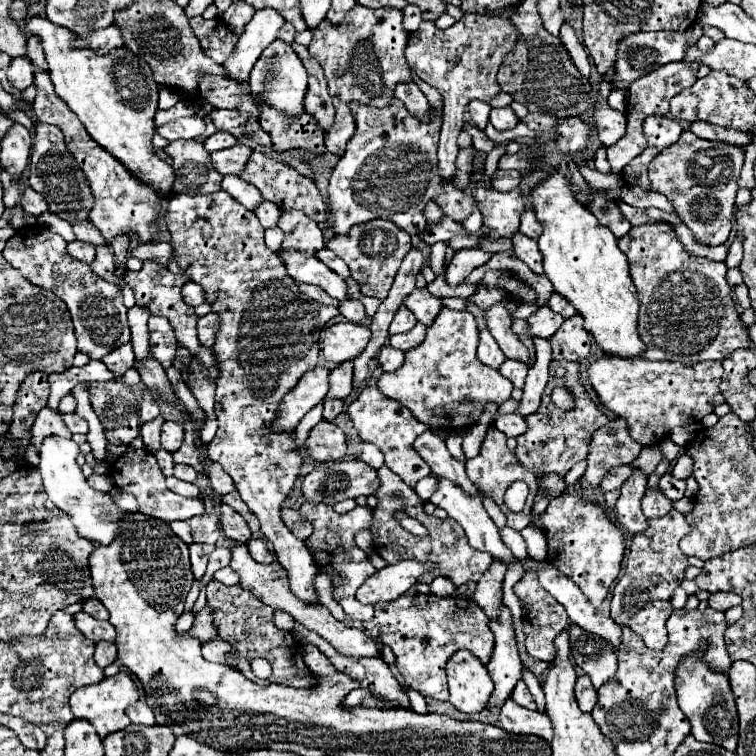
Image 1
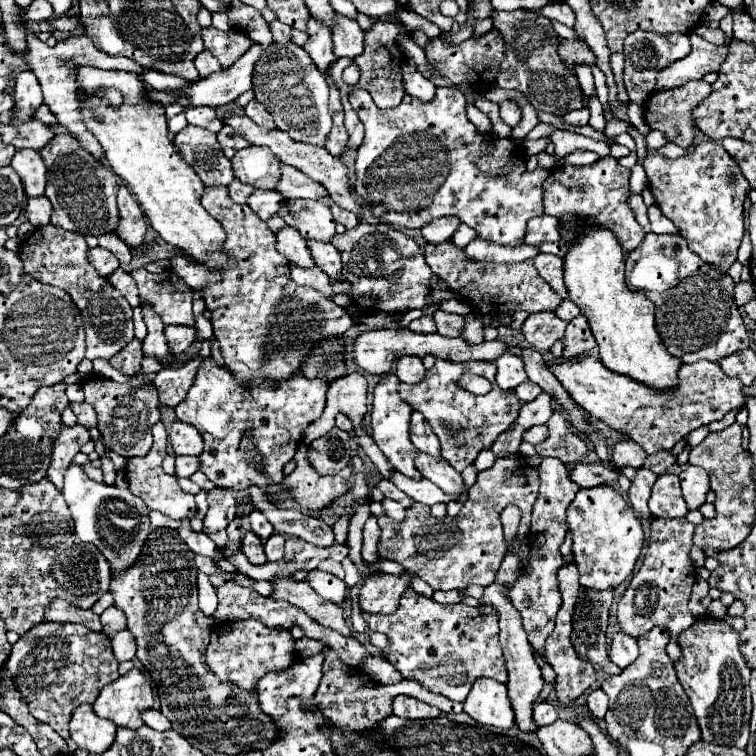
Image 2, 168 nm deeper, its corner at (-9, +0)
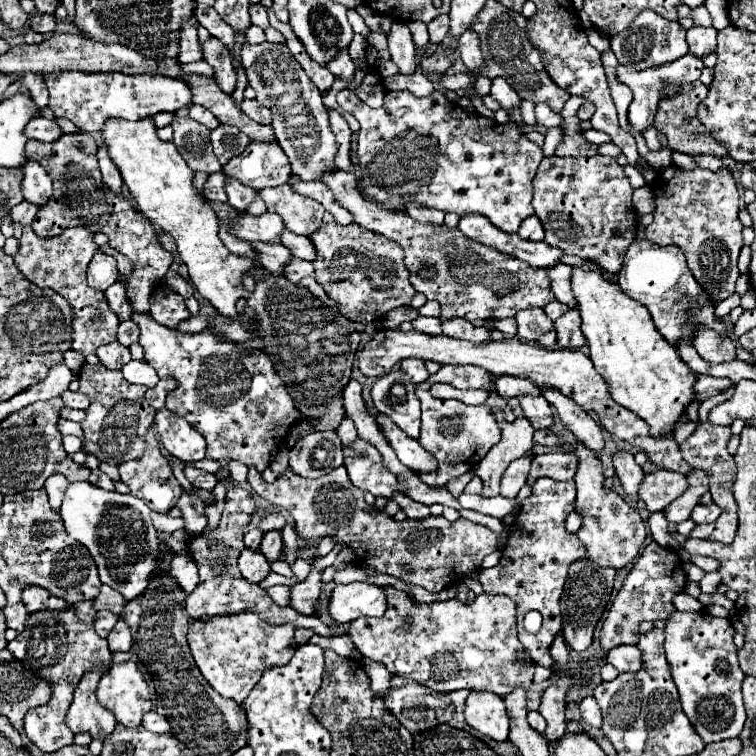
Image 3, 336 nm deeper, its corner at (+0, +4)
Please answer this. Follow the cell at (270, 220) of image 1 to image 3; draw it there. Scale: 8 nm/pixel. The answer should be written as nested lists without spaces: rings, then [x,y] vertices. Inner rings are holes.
[[[229,177],[229,181],[225,181],[225,193],[227,193],[229,205],[235,207],[237,211],[245,211],[245,207],[257,197],[257,191],[245,187],[243,183],[239,183],[233,177]]]

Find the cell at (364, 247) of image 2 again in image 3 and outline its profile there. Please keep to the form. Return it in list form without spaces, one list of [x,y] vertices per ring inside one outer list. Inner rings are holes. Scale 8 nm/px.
[[[335,221],[321,223],[309,239],[317,251],[313,261],[315,281],[349,321],[371,323],[401,305],[409,305],[417,293],[409,283],[409,271],[403,265],[403,251],[397,243],[367,231],[357,223],[343,227]]]

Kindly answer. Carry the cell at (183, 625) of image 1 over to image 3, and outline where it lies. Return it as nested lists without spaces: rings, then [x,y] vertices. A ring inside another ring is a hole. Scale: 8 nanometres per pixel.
[[[175,555],[173,561],[171,561],[171,569],[169,571],[171,571],[171,577],[177,581],[177,585],[181,585],[181,589],[185,593],[191,593],[197,587],[197,583],[199,583],[197,565],[187,555]]]

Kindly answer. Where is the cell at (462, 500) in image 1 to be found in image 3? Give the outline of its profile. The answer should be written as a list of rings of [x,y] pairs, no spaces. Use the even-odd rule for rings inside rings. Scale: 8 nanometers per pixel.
[[[377,413],[375,421],[377,421],[381,433],[385,435],[385,439],[389,441],[389,445],[393,447],[395,455],[399,457],[399,461],[405,467],[409,467],[417,473],[429,473],[429,471],[437,469],[437,461],[433,459],[433,455],[425,453],[425,449],[415,439],[411,439],[407,433],[397,429],[397,425],[393,425],[393,421],[389,421],[389,417]]]

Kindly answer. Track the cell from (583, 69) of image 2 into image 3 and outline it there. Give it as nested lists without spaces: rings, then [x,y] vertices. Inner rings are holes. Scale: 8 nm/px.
[[[573,95],[559,113],[563,117],[563,123],[561,123],[563,139],[555,149],[557,157],[593,157],[593,155],[597,155],[597,145],[589,143],[583,137],[583,131],[579,127],[581,121],[577,117],[577,109],[581,107],[581,103],[583,103],[583,99]]]

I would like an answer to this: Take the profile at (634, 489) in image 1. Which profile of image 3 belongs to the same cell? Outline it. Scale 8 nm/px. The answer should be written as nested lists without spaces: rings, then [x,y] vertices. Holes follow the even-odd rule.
[[[617,451],[613,455],[613,467],[615,467],[615,473],[627,493],[629,499],[635,499],[637,497],[637,491],[639,491],[639,485],[641,481],[645,479],[645,473],[643,469],[635,463],[633,459],[633,453],[629,451]]]

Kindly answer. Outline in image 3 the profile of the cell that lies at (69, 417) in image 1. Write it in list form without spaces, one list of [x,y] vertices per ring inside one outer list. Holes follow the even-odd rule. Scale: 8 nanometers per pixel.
[[[65,391],[61,395],[65,407],[71,407],[71,409],[87,409],[89,407],[89,397],[85,397],[81,391],[73,393],[73,391]]]

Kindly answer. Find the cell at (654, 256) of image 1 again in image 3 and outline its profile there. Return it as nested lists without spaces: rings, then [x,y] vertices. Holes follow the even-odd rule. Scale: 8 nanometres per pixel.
[[[635,239],[625,255],[623,269],[617,273],[617,279],[619,289],[627,297],[639,301],[649,309],[657,331],[669,343],[675,345],[677,341],[691,341],[693,331],[699,327],[711,327],[719,333],[725,333],[725,321],[719,321],[713,315],[715,303],[709,301],[709,295],[701,289],[701,285],[697,285],[693,273],[689,273],[681,249],[673,245],[659,247],[647,239]]]

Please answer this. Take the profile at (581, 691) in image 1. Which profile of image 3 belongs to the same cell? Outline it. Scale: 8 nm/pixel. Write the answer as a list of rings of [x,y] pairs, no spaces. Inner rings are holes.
[[[585,697],[579,705],[579,711],[581,711],[581,717],[595,729],[601,729],[601,709],[595,701],[595,697]]]

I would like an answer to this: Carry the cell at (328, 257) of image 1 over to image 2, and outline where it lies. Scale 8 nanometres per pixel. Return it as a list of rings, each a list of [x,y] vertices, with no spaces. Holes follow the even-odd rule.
[[[308,241],[310,253],[316,261],[316,265],[332,279],[342,277],[342,263],[340,263],[340,253],[334,249],[332,243],[322,243],[322,241]]]

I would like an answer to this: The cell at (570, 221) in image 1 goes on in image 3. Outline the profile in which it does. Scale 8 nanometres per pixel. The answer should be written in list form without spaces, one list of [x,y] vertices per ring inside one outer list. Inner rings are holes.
[[[573,267],[573,293],[583,317],[583,335],[591,349],[589,357],[605,379],[615,403],[633,411],[649,425],[651,437],[667,435],[683,419],[687,405],[695,399],[693,385],[697,373],[679,357],[675,345],[665,341],[655,329],[649,311],[629,299],[617,283],[609,283],[597,269],[583,271]]]

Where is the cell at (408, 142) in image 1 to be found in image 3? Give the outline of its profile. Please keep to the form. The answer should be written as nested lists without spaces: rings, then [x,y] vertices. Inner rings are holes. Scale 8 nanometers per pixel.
[[[343,89],[337,95],[337,103],[343,111],[357,117],[361,131],[357,137],[357,155],[361,167],[363,189],[373,195],[375,201],[405,209],[409,201],[441,209],[455,211],[459,215],[481,213],[505,233],[517,233],[521,221],[533,215],[533,177],[543,159],[541,147],[531,143],[523,131],[513,123],[497,123],[483,115],[469,113],[457,103],[447,101],[443,91],[433,91],[429,97],[415,97],[409,91],[391,91],[385,95],[385,103],[379,109],[365,105],[351,89]]]

